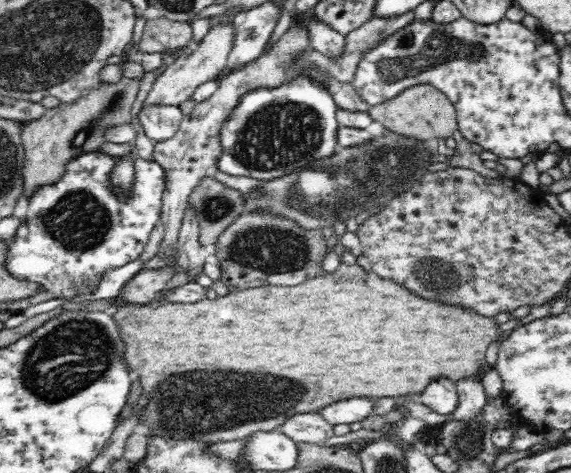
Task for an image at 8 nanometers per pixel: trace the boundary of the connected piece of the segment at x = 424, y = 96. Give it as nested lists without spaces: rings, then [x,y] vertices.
[[[429,84],[410,87],[389,101],[372,106],[370,116],[383,127],[417,141],[430,143],[438,139],[449,139],[458,129],[456,111],[451,100],[436,87]]]

